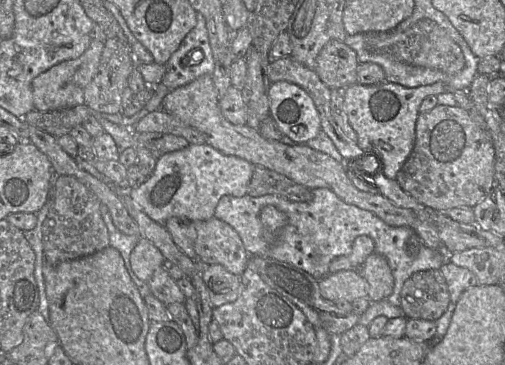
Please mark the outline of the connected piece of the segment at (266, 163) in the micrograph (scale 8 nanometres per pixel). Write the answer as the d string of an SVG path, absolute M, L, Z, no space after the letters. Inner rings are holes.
M203 75L170 91L162 101L162 110L202 132L206 137L206 144L221 153L237 156L254 166L262 166L273 170L309 189L328 188L345 203L372 212L390 226L412 228L424 246L447 254L447 249L442 244L437 229L421 220L414 211L397 206L381 194L370 194L357 189L349 179L347 170L328 154L317 151L306 144L291 146L281 141L266 139L258 130L246 124L232 124L222 114L218 101L218 93L212 75Z

